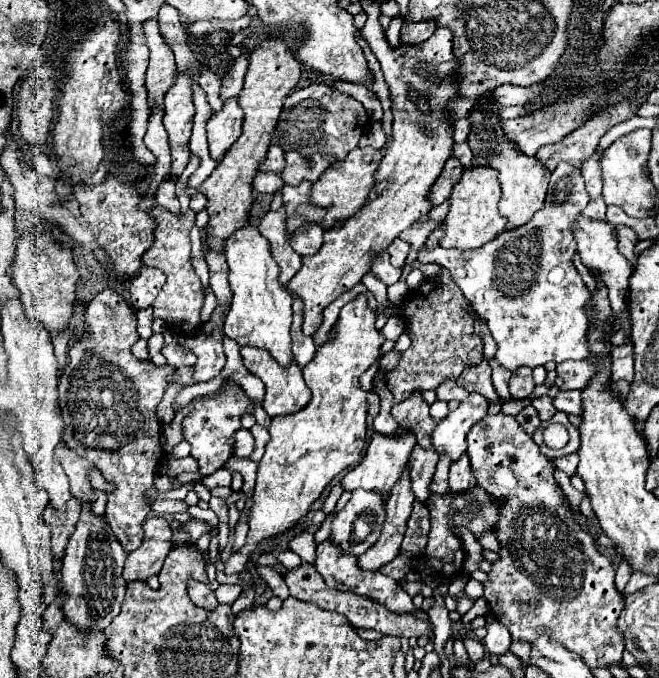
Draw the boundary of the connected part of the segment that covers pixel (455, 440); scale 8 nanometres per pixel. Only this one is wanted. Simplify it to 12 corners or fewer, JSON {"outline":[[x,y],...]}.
{"outline":[[477,391],[435,427],[435,449],[451,461],[467,451],[467,431],[487,415]]}

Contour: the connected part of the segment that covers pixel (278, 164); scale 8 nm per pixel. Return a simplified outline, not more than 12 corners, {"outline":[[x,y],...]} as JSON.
{"outline":[[271,145],[261,171],[281,173],[285,165],[283,149]]}

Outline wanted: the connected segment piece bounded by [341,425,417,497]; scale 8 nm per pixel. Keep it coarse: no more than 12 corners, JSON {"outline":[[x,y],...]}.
{"outline":[[373,433],[365,457],[343,475],[343,489],[389,497],[415,435]]}

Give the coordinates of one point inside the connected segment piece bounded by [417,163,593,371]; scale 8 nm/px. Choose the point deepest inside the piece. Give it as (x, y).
(523, 283)

